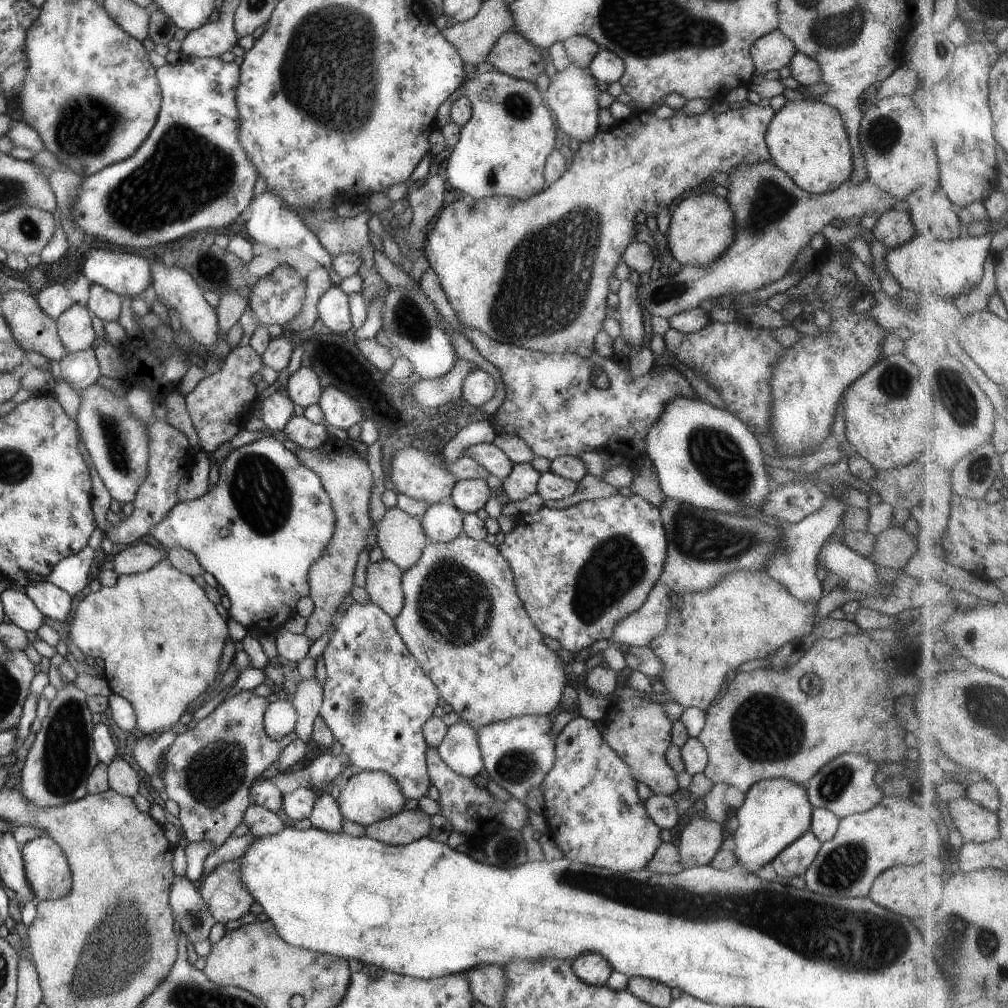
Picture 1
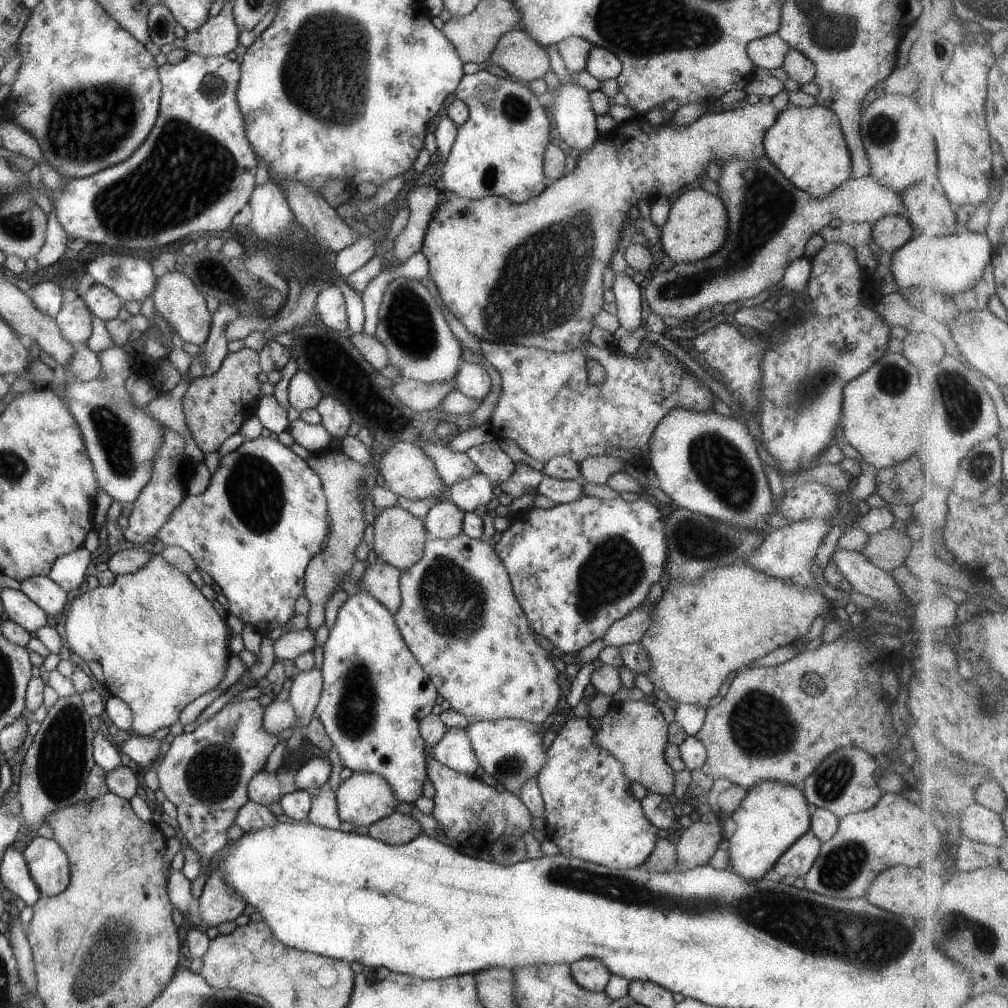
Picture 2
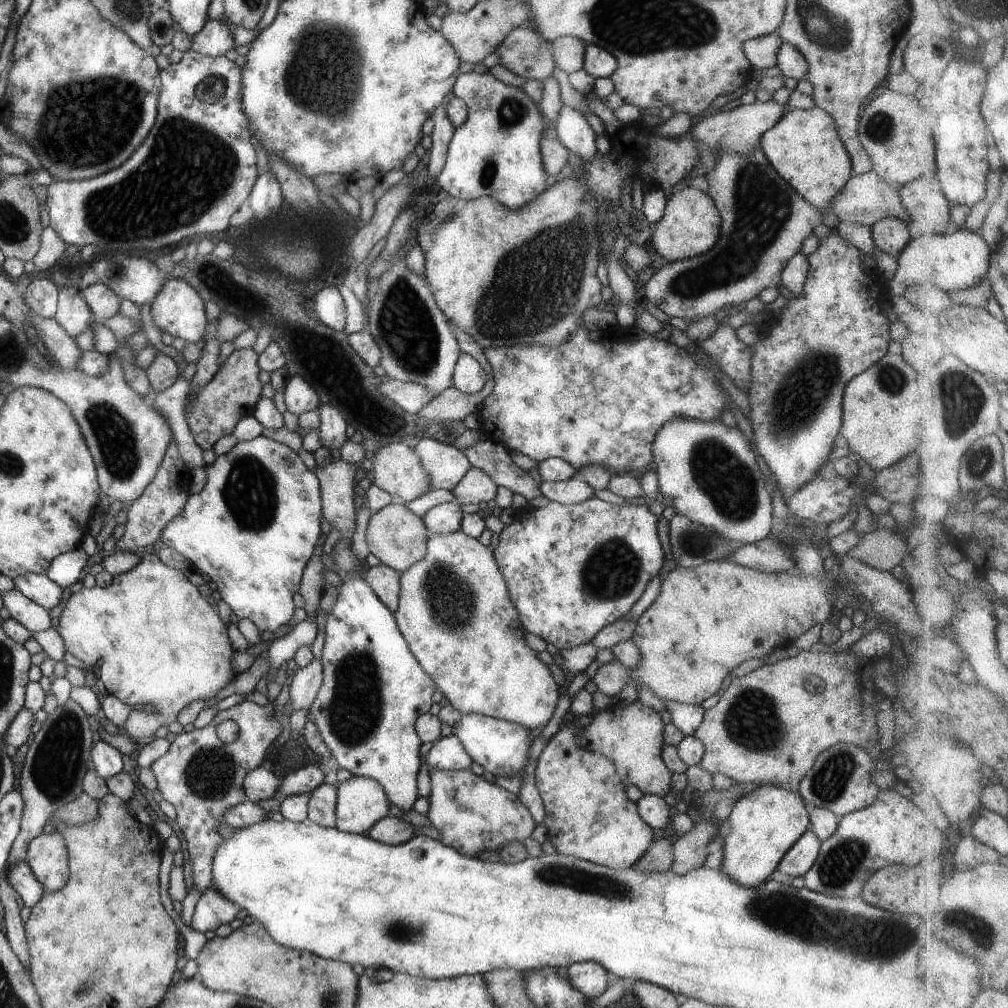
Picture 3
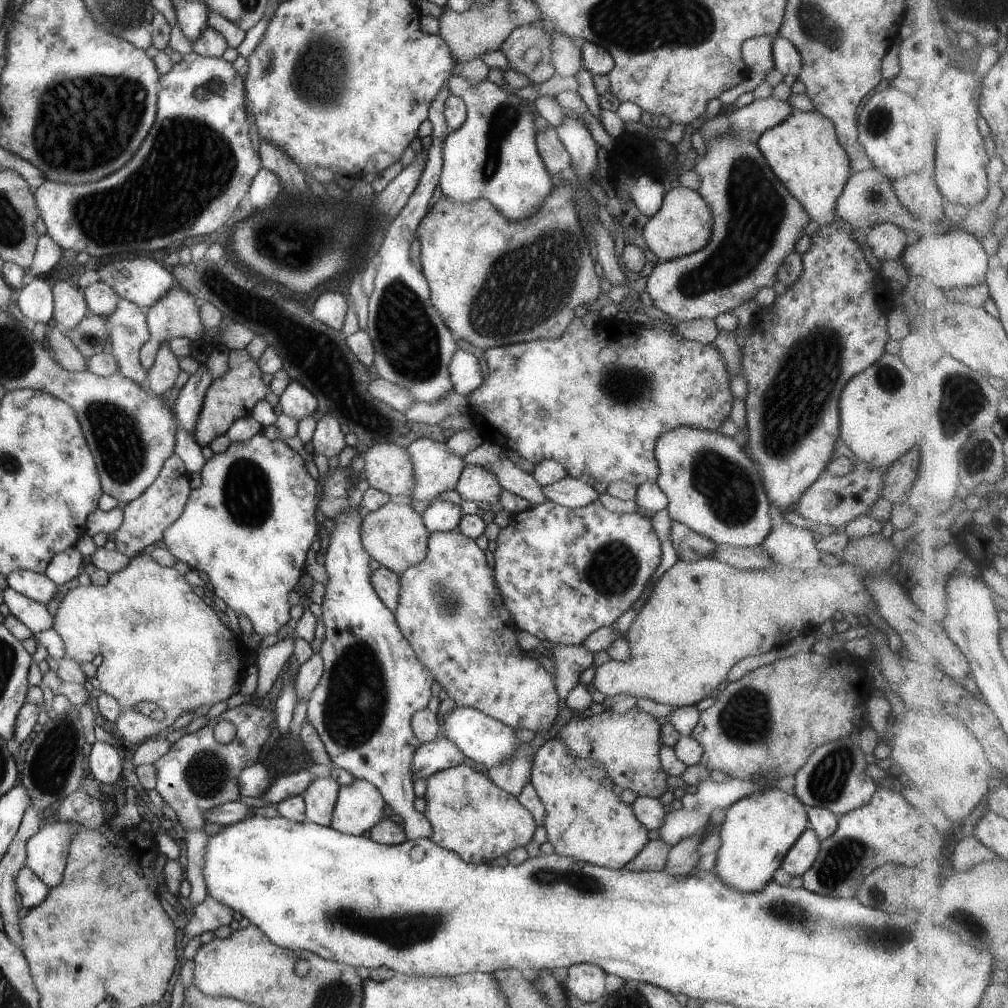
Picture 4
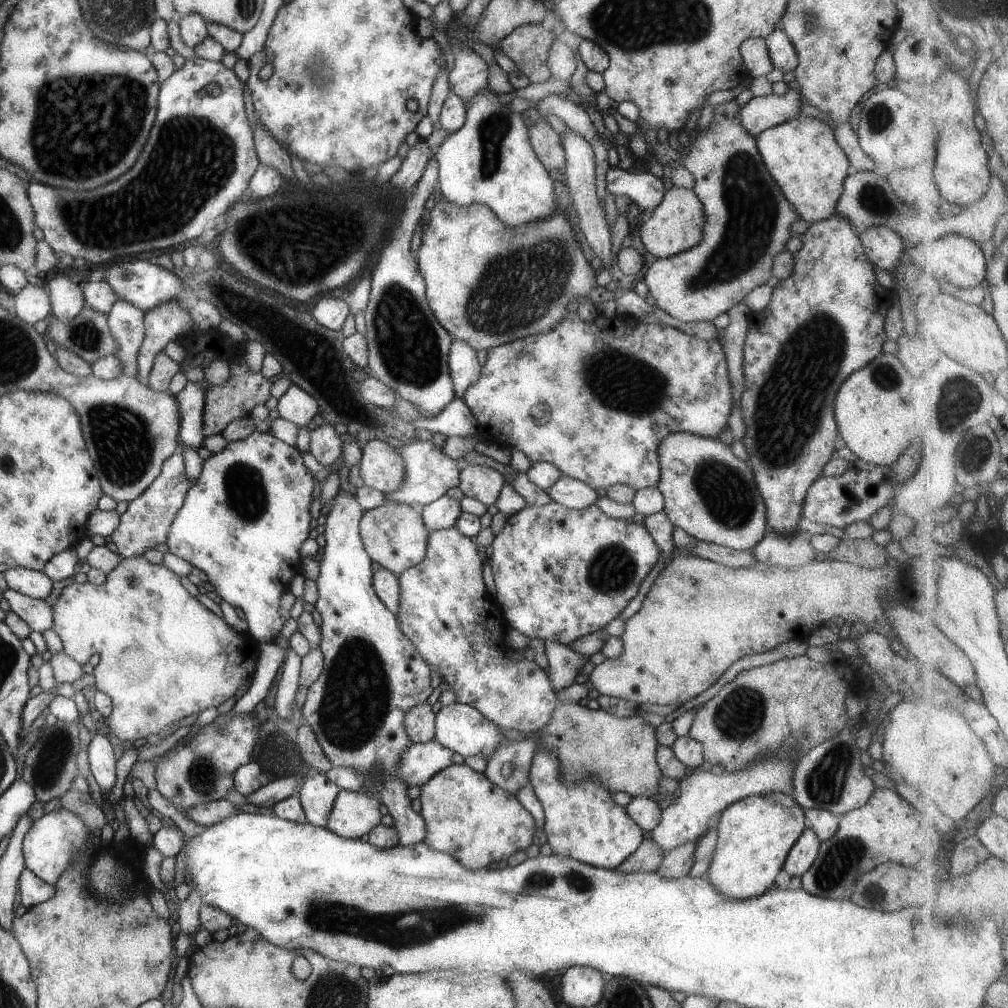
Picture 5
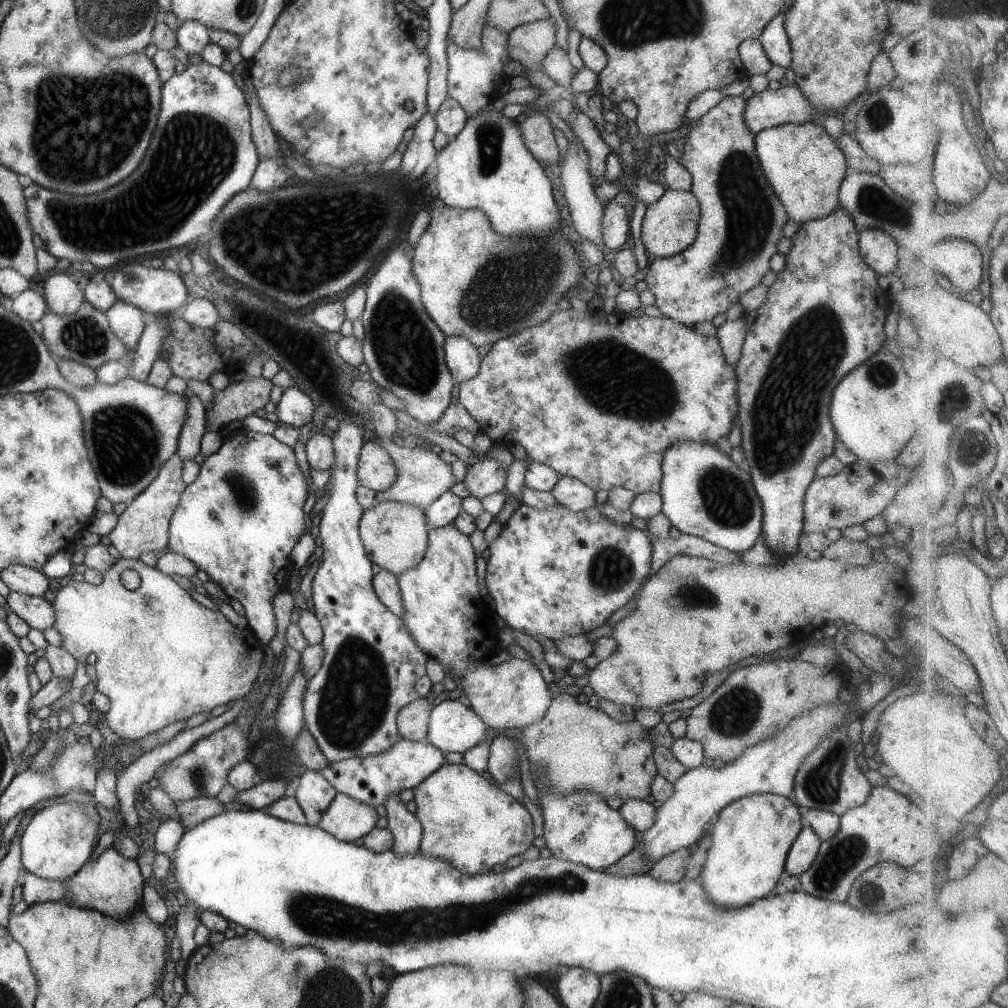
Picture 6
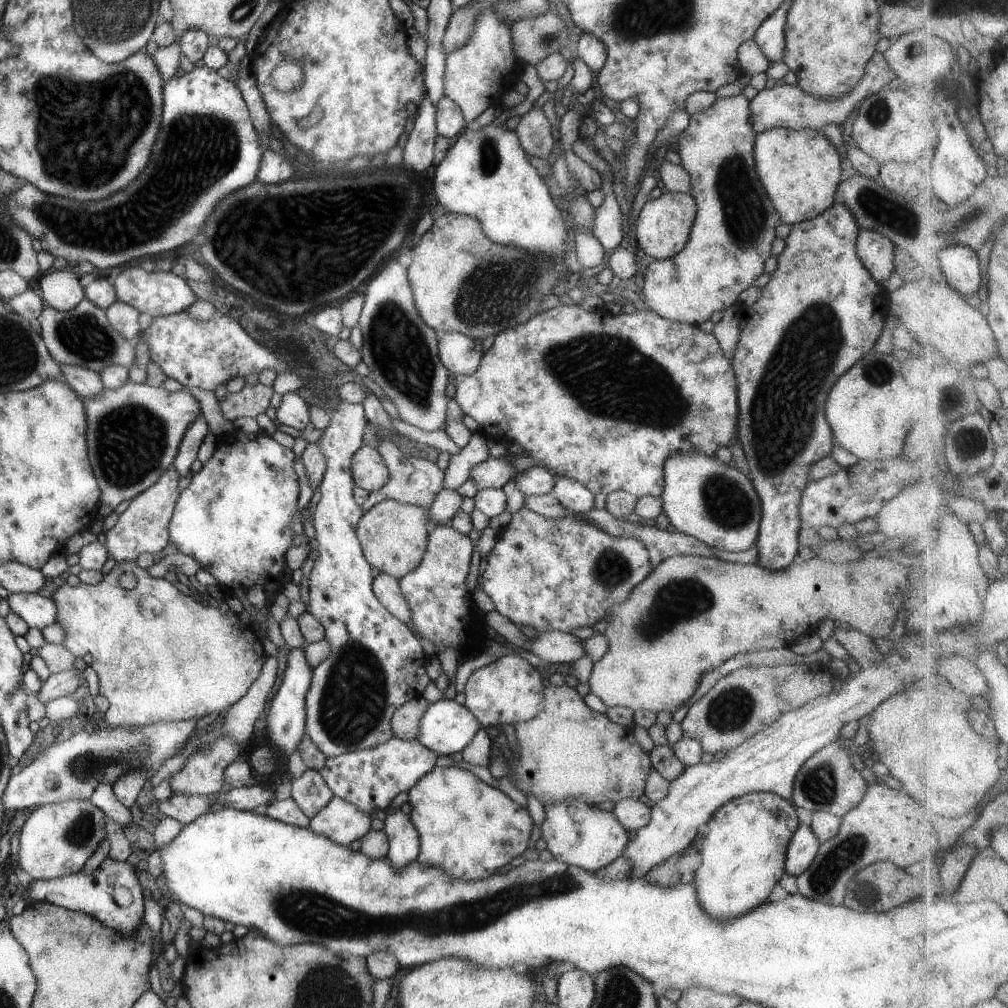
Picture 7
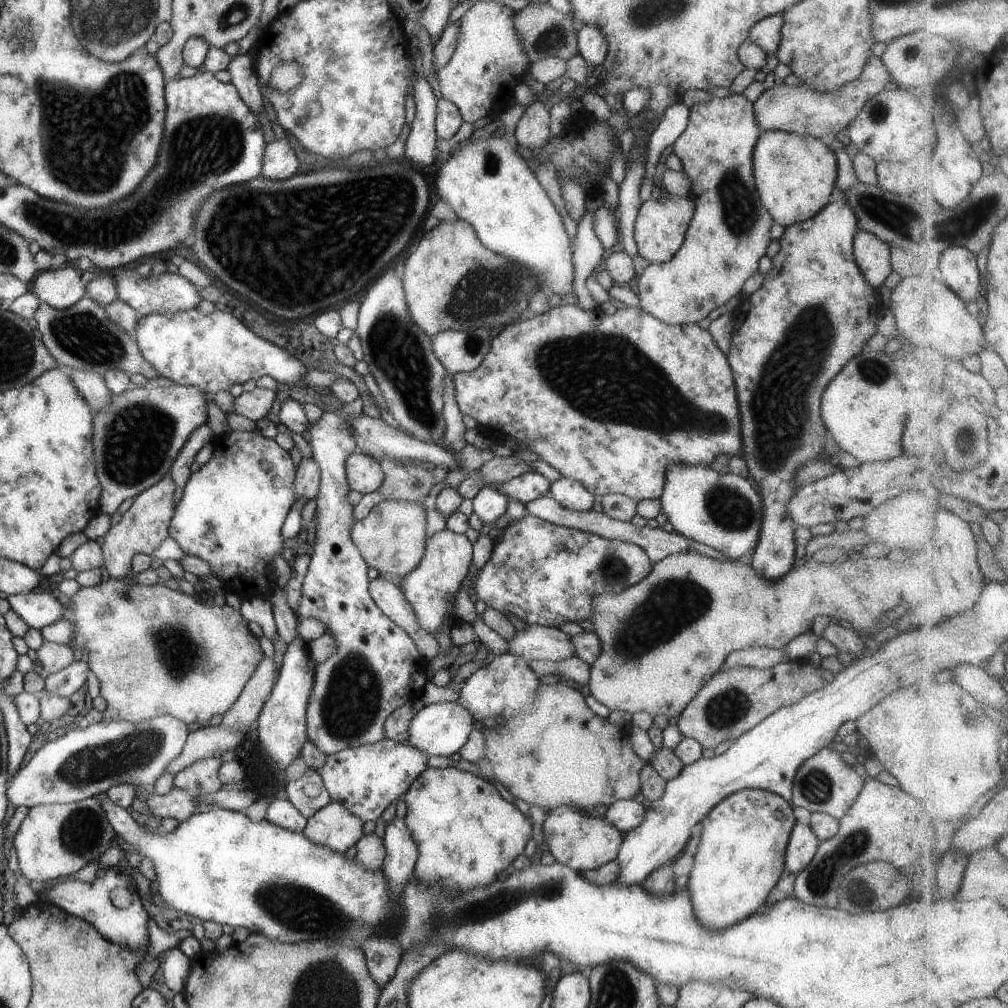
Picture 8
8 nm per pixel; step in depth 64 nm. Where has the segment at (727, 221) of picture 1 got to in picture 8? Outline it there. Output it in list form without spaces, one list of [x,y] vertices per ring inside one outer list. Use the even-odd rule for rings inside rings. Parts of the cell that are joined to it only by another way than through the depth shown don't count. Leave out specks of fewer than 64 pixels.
[[[661,195],[655,200],[648,199],[642,202],[634,220],[633,240],[637,254],[651,263],[663,263],[679,250],[685,236],[688,224],[693,216],[694,204],[689,197]]]

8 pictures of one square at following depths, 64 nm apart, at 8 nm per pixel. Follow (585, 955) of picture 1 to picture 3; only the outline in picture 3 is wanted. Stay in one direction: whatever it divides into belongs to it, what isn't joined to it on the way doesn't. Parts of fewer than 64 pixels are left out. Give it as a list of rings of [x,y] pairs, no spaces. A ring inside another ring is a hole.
[[[575,962],[567,967],[566,972],[571,988],[581,992],[587,1000],[599,996],[608,986],[607,972],[597,962]]]

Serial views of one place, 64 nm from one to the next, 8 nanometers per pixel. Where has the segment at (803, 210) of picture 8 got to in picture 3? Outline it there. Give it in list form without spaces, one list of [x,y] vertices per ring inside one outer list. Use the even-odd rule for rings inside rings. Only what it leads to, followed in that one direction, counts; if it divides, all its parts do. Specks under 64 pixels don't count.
[[[788,108],[777,122],[761,133],[759,147],[767,162],[805,202],[809,202],[823,220],[823,226],[836,229],[841,221],[829,210],[831,198],[851,176],[850,158],[837,134],[830,114],[820,108]]]

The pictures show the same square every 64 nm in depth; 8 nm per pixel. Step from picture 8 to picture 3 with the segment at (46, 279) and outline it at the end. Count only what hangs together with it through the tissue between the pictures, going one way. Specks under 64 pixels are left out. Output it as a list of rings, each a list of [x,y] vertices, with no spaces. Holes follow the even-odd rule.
[[[59,287],[58,290],[56,311],[53,318],[65,330],[65,334],[69,338],[75,338],[92,321],[92,314],[80,290],[73,296],[65,294],[64,287]]]

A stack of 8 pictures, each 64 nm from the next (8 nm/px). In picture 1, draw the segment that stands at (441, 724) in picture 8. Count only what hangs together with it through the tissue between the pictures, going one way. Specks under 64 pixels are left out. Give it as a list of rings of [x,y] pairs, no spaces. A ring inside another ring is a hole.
[[[519,716],[480,726],[475,729],[475,738],[481,754],[483,769],[498,786],[509,792],[511,798],[525,804],[525,796],[531,788],[539,788],[543,776],[555,762],[555,736],[551,734],[553,718],[541,716]]]

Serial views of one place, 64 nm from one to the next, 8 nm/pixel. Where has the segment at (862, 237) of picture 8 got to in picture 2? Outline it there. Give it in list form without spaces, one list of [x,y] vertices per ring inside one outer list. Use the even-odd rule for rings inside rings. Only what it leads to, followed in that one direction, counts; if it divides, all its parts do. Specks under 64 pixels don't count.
[[[887,214],[872,223],[871,237],[881,252],[892,254],[901,248],[915,234],[908,219],[903,216]]]

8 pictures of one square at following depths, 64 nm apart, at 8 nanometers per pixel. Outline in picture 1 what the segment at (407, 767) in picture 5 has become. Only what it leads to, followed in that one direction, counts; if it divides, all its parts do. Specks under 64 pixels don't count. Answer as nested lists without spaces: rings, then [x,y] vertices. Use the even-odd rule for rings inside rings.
[[[466,721],[448,726],[436,750],[451,772],[456,772],[459,776],[472,779],[480,774],[483,768],[475,729]]]

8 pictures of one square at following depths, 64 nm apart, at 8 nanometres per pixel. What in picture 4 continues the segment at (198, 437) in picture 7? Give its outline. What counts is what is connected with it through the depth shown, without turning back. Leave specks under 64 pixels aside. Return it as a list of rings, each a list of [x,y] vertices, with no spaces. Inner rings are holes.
[[[199,363],[199,365],[196,372],[189,375],[188,380],[181,387],[175,406],[172,408],[176,422],[191,438],[194,438],[193,428],[195,428],[195,420],[197,420],[205,390],[212,381],[205,363]]]

